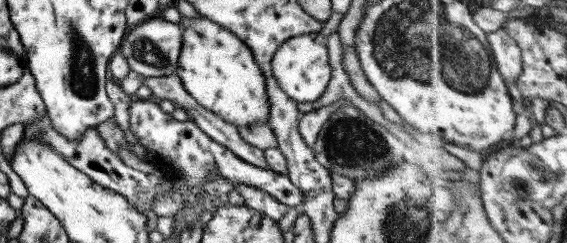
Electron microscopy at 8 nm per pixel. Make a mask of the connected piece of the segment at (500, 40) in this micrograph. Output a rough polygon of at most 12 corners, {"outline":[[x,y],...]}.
{"outline":[[505,28],[487,34],[508,84],[524,72],[522,48]]}

